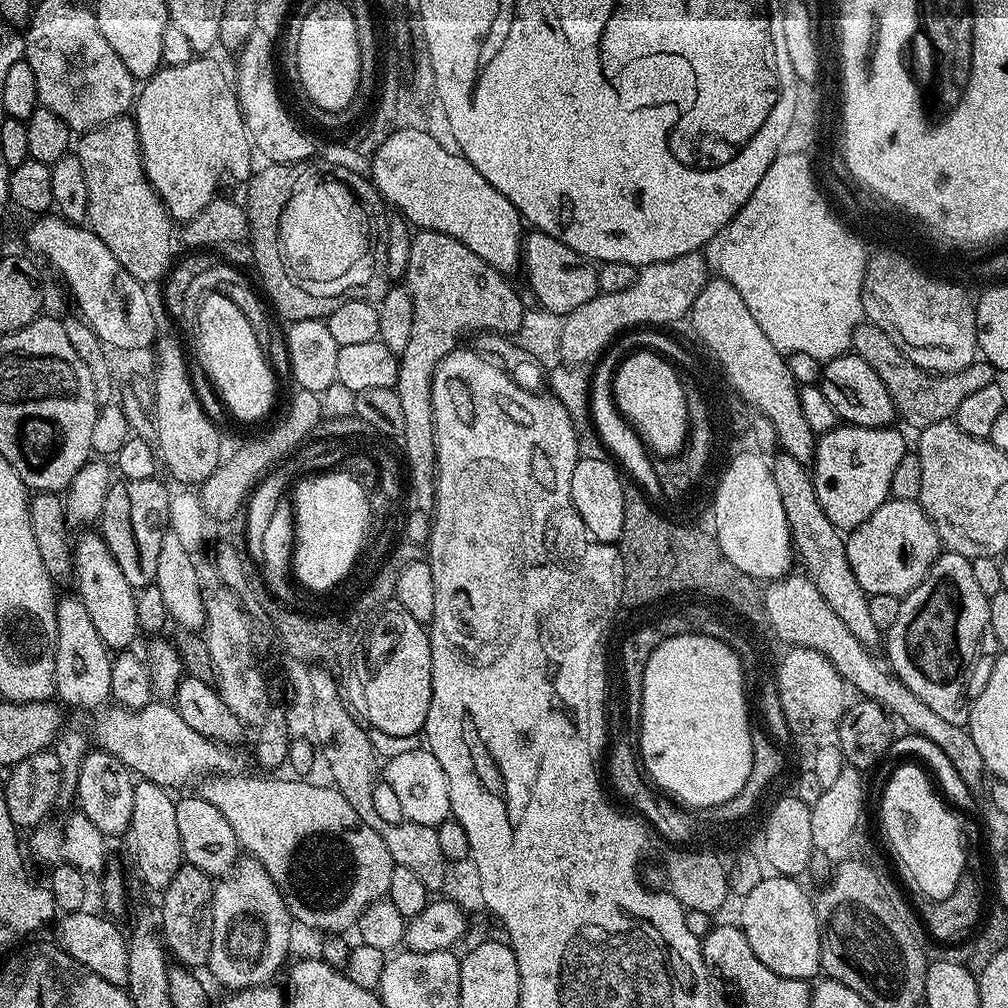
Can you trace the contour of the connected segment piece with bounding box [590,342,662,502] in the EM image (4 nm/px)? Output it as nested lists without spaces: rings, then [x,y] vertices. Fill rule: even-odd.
[[[616,342],[599,357],[598,363],[591,373],[590,417],[592,416],[593,422],[596,423],[596,432],[600,435],[601,442],[613,452],[611,455],[614,457],[615,463],[627,473],[630,480],[630,475],[632,475],[631,483],[639,488],[649,501],[655,502],[656,499],[661,499],[662,493],[653,457],[644,441],[640,439],[636,429],[620,415],[616,408],[616,401],[612,398],[612,378],[625,355],[626,349],[620,345],[620,342]]]

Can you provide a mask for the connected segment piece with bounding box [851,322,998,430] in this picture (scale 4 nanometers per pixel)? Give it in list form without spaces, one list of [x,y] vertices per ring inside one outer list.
[[[861,322],[854,330],[851,351],[860,356],[862,362],[866,362],[866,366],[870,366],[874,374],[878,374],[878,378],[882,378],[882,386],[890,390],[897,417],[901,421],[904,419],[914,430],[953,419],[958,406],[966,397],[974,394],[974,390],[982,390],[982,386],[990,386],[998,376],[996,369],[983,358],[957,372],[928,372],[907,360],[900,352],[899,344],[894,343],[880,327],[871,322]]]

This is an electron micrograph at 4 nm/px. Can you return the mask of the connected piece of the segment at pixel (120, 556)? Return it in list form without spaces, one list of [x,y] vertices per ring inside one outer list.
[[[160,478],[117,479],[109,487],[100,511],[98,531],[103,536],[114,562],[122,569],[126,582],[133,590],[156,583],[158,554],[162,551],[162,538],[169,527],[168,504],[170,492],[164,489]]]

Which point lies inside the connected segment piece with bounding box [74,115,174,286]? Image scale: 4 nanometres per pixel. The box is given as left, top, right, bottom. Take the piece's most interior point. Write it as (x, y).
(124, 210)

